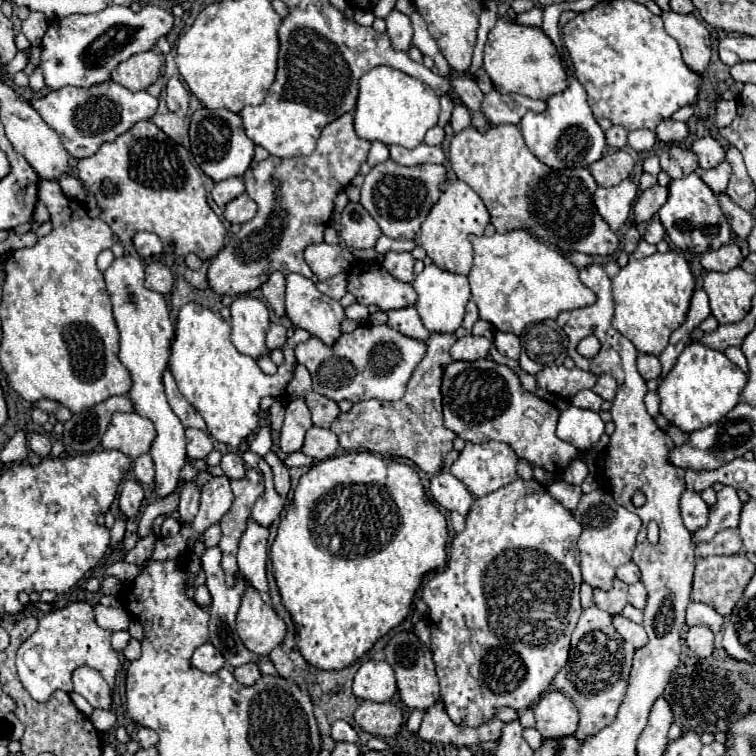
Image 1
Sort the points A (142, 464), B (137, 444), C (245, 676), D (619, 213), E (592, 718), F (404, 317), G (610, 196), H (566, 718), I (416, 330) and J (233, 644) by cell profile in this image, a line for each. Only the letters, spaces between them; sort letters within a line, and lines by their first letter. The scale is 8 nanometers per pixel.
A
B
C
D G
E
F I
H
J

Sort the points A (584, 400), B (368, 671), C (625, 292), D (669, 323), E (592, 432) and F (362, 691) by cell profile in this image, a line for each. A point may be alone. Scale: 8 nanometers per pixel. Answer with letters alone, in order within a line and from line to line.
A
B F
C D
E

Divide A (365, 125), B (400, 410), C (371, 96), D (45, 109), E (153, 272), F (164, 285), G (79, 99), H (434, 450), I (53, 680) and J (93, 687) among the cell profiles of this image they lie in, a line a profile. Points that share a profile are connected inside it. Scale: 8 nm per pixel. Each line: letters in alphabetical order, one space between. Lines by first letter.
A C
B H
D G
E F
I
J

